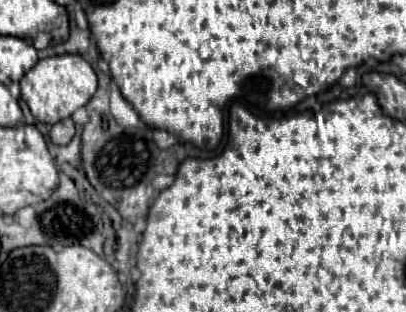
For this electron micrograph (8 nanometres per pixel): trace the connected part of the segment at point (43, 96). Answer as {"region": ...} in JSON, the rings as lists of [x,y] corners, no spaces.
{"region":[[[54,55],[40,59],[22,79],[22,99],[28,103],[32,115],[40,123],[54,125],[58,119],[72,117],[72,113],[84,107],[96,93],[98,79],[94,69],[80,55]]]}

